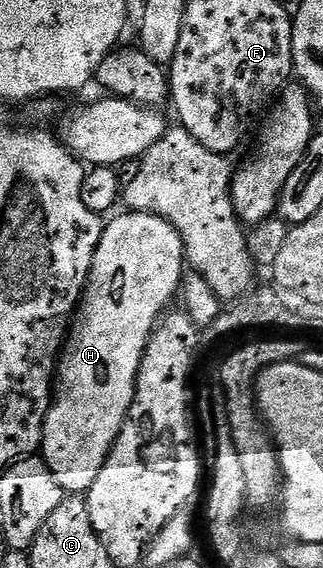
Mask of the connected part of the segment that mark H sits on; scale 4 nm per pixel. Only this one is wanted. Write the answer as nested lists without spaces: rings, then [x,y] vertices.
[[[123,213],[119,218],[111,217],[102,231],[86,289],[82,291],[82,301],[74,311],[58,360],[56,385],[42,433],[40,457],[52,476],[56,476],[63,491],[72,494],[85,495],[92,488],[92,480],[96,480],[110,455],[110,447],[117,440],[130,405],[134,403],[134,385],[150,334],[171,305],[169,302],[173,300],[174,293],[175,296],[179,293],[184,277],[186,254],[176,227],[158,215]]]

